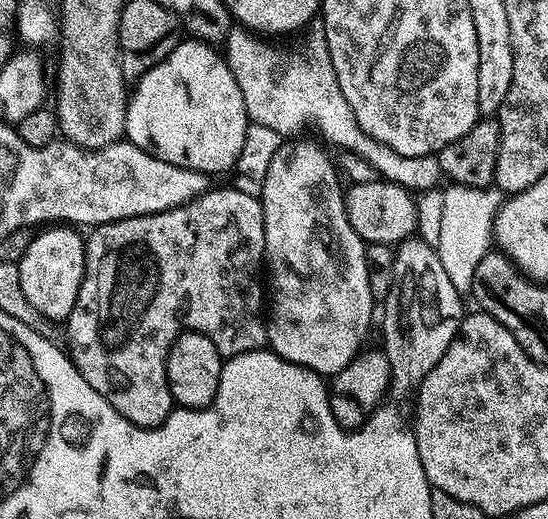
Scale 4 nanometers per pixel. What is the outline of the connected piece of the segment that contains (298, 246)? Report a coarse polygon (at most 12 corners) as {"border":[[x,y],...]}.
{"border":[[316,138],[259,183],[267,343],[332,377],[375,323],[367,244]]}

